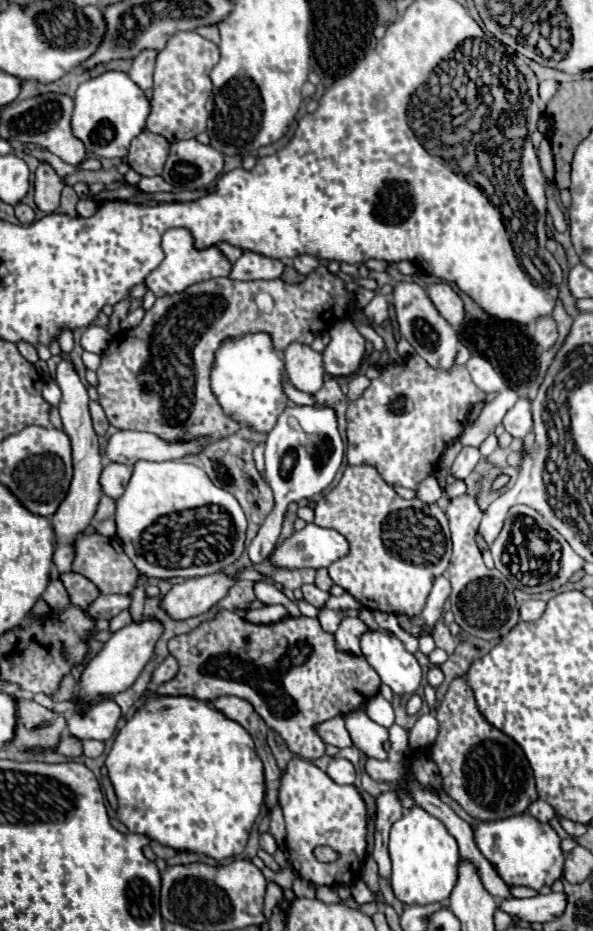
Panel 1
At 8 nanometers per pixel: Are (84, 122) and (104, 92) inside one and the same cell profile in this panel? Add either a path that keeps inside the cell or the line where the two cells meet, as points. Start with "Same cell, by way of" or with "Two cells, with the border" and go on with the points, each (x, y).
Same cell, by way of (89, 105)

